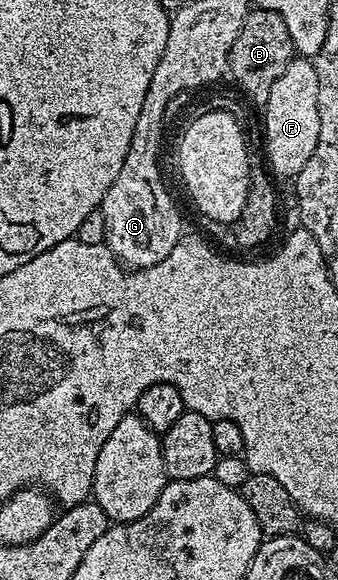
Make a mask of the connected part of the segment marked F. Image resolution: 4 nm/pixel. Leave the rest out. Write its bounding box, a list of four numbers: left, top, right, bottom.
[263,58,319,178]

